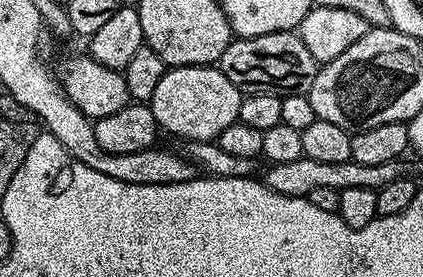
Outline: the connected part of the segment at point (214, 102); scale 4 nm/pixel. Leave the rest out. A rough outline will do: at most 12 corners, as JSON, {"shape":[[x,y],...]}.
{"shape":[[218,66],[173,67],[149,106],[182,141],[218,140],[244,92]]}

